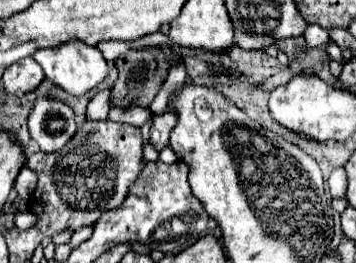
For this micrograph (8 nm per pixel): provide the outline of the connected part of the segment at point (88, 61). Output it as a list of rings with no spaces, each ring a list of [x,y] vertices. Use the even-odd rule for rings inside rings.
[[[78,41],[62,43],[58,47],[38,49],[32,57],[40,63],[45,77],[50,79],[54,85],[58,85],[64,91],[68,91],[70,95],[84,95],[84,93],[88,93],[90,89],[100,85],[106,79],[106,75],[108,75],[108,63],[102,57],[102,53],[96,47],[90,47],[90,45],[78,43]]]

